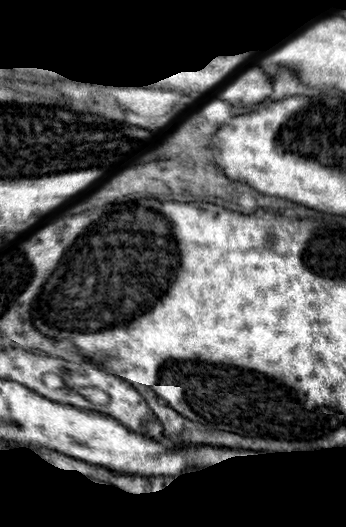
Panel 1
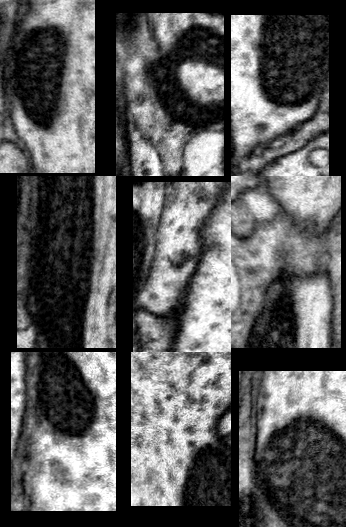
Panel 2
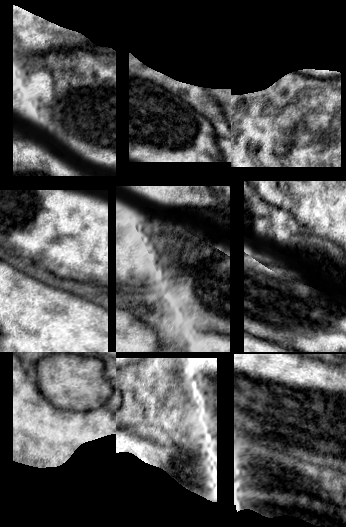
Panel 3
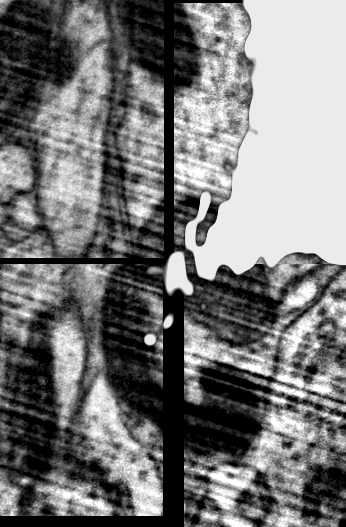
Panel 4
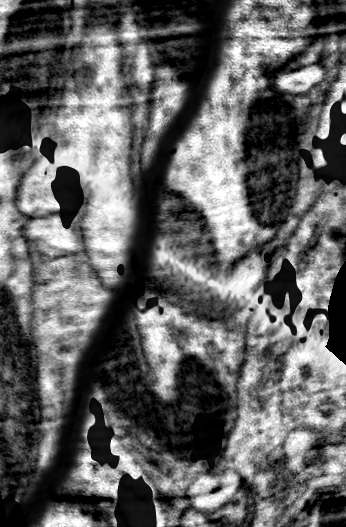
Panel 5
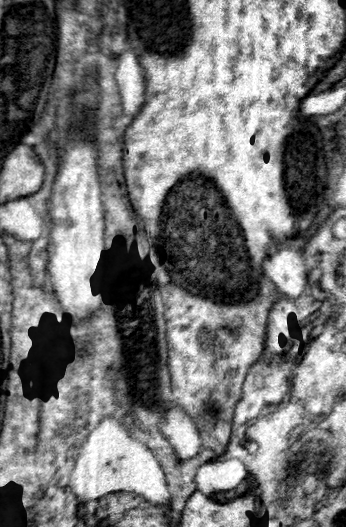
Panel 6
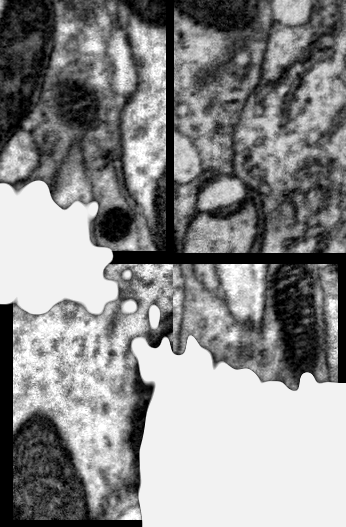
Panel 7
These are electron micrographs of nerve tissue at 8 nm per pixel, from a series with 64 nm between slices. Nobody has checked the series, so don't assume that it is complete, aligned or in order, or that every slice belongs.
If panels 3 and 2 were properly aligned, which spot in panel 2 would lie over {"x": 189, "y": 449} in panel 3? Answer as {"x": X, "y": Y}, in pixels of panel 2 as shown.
{"x": 232, "y": 333}

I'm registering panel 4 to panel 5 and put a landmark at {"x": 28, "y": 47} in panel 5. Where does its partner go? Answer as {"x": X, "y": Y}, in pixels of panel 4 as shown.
{"x": 16, "y": 46}

